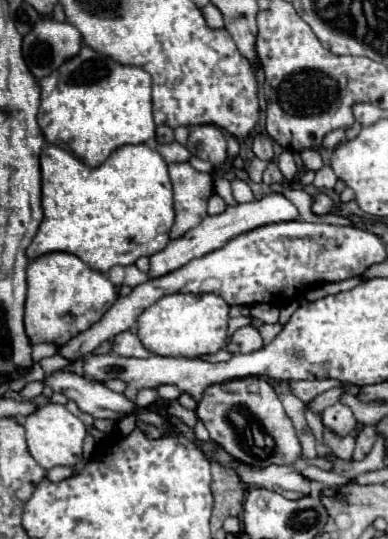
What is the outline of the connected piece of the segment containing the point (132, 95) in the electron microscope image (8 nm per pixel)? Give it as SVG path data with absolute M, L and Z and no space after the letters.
M84 46L78 56L66 60L56 72L42 78L40 82L40 112L38 124L50 144L60 148L72 148L88 166L100 166L112 150L126 144L144 144L154 138L156 124L152 118L152 76L138 66L124 66L108 56L100 56L96 50Z

